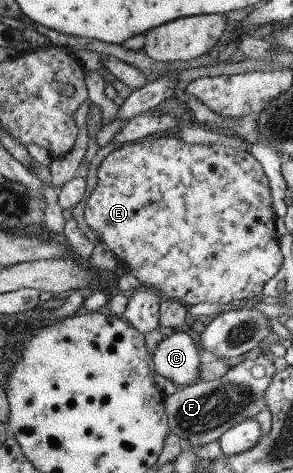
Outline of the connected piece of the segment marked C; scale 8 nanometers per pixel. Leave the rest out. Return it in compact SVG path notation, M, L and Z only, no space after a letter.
M176 332L164 336L150 358L154 373L169 379L177 388L197 382L200 353L189 335Z

